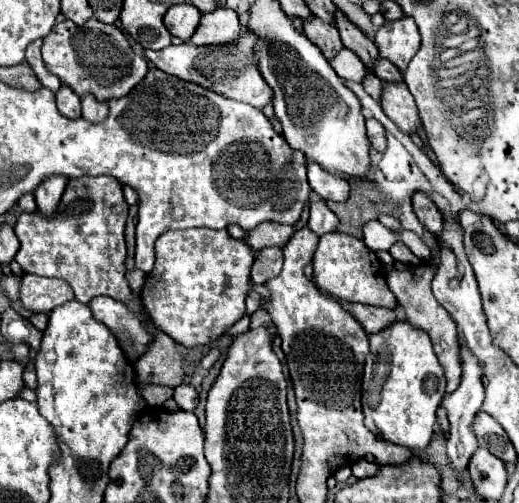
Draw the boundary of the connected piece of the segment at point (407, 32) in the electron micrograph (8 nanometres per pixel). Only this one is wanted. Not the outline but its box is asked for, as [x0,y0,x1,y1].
[375,16,421,72]

